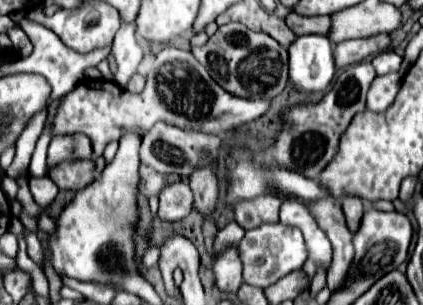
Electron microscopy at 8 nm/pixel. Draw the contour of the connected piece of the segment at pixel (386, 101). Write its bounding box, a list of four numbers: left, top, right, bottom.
[367,74,401,114]

